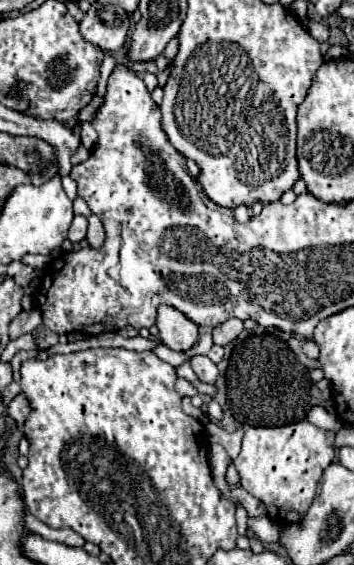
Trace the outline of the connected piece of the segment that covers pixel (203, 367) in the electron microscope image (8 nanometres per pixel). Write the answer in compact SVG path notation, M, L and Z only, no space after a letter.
M193 356L191 358L191 368L197 374L197 378L205 384L215 384L215 378L219 374L217 366L207 358L207 356Z

